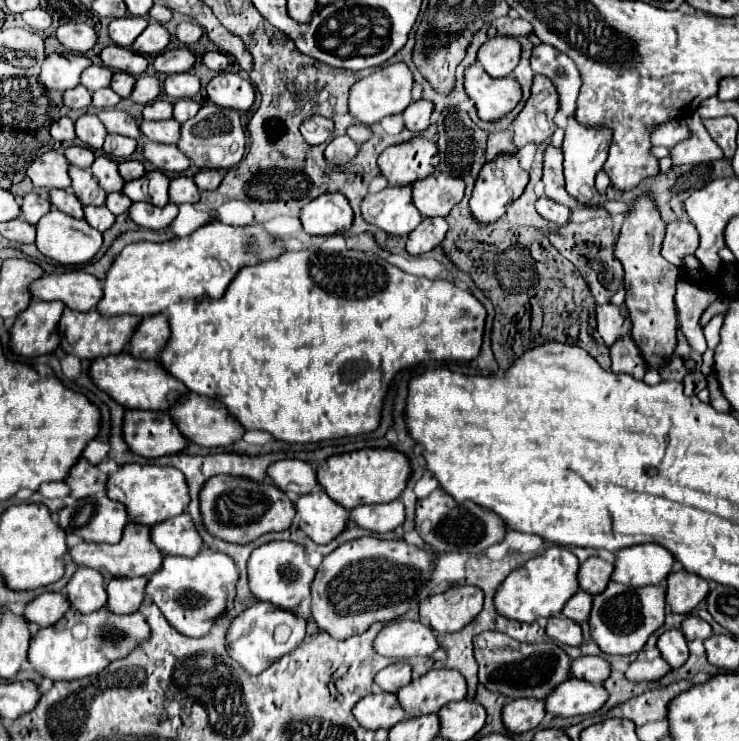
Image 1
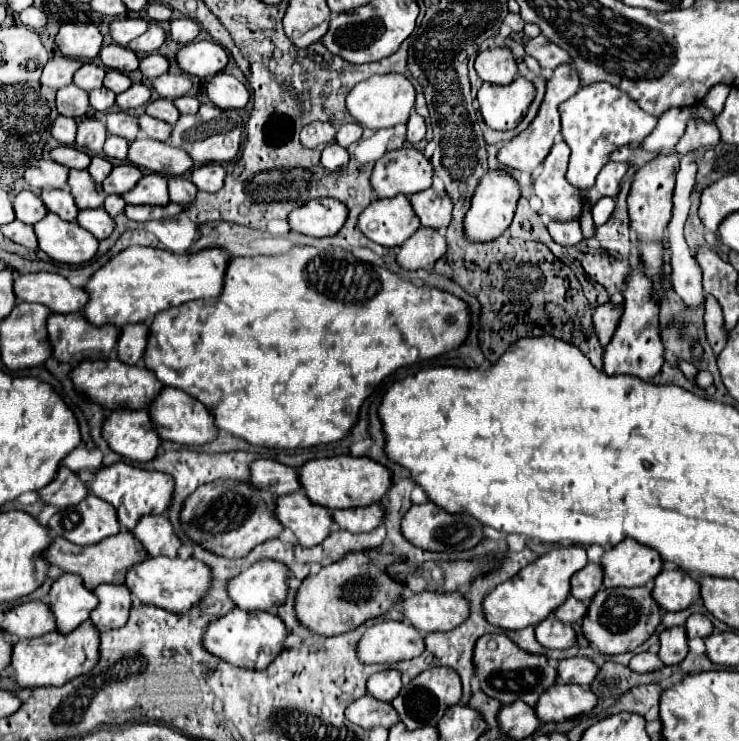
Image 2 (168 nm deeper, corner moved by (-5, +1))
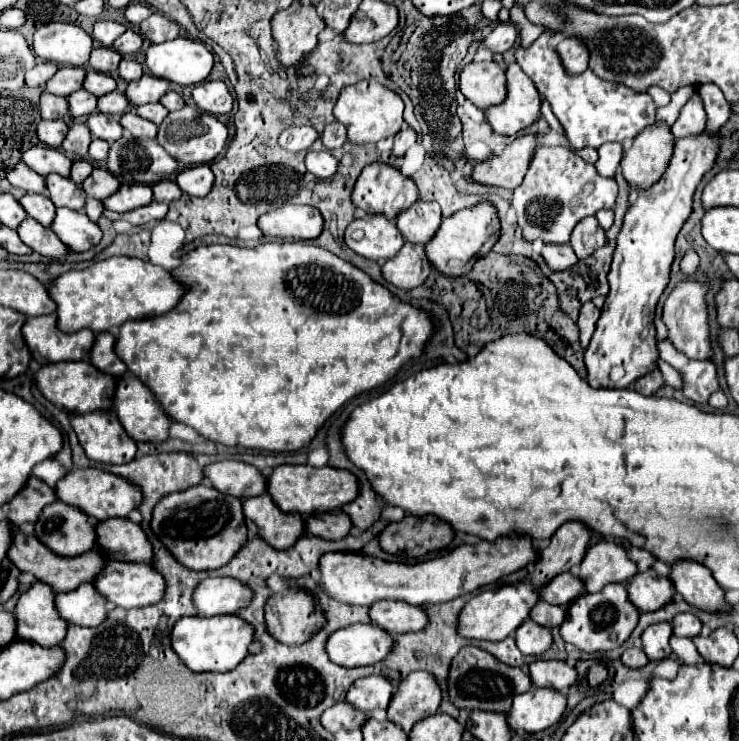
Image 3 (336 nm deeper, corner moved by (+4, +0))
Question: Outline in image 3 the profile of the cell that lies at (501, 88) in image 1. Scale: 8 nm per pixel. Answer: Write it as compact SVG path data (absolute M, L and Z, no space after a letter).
M512 62L506 68L506 78L508 78L506 102L490 106L490 110L486 110L486 118L490 120L490 126L498 134L514 136L516 132L528 128L542 116L540 112L542 96L536 90L534 82L516 62Z

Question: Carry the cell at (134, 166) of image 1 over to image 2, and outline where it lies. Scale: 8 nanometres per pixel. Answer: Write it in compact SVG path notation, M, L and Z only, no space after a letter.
M121 163L121 165L115 165L113 171L111 171L111 175L103 181L103 189L107 193L123 195L125 191L133 189L141 177L143 177L143 173L135 165Z

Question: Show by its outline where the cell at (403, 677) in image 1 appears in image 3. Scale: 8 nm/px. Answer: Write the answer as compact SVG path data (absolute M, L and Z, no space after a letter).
M384 676L358 678L358 682L354 682L354 686L350 686L350 690L346 692L346 700L362 712L388 708L390 698L392 698L392 684Z

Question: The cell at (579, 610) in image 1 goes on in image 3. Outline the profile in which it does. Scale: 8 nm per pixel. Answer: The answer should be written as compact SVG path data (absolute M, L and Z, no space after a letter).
M538 602L538 606L534 606L530 610L530 618L540 624L540 626L560 626L562 618L566 616L566 610L562 606L552 606L548 602Z

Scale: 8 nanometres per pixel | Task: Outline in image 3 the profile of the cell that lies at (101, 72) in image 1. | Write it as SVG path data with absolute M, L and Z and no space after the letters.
M62 66L58 72L46 82L46 90L56 96L70 96L72 92L82 88L86 70L76 68L76 66Z

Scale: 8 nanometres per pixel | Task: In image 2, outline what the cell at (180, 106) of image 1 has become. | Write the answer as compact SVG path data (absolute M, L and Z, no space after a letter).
M185 95L185 97L179 97L179 99L175 99L173 101L175 103L175 107L179 109L179 113L195 113L197 109L199 109L199 99L195 99L195 97L191 97L191 95Z

